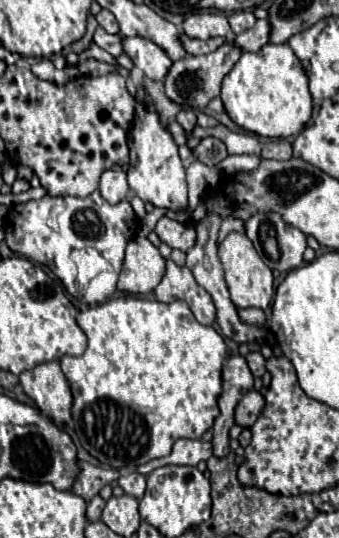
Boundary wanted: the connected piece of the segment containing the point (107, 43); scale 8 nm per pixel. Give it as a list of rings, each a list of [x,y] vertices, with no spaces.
[[[98,28],[94,34],[94,42],[104,48],[106,52],[110,52],[112,56],[120,56],[124,54],[122,50],[122,36],[120,34],[108,34],[104,28]]]

